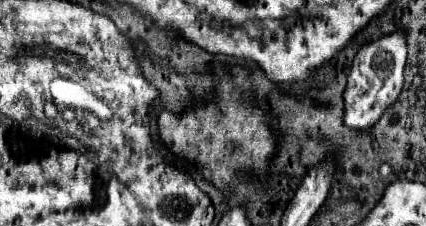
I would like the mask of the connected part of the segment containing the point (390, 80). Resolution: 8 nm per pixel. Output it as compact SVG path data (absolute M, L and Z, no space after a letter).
M401 32L383 36L381 40L367 44L359 50L359 54L353 60L347 90L345 90L345 124L347 126L369 128L371 124L375 124L375 120L379 120L383 110L397 100L403 88L405 58L407 58L407 48L405 48L405 36Z

